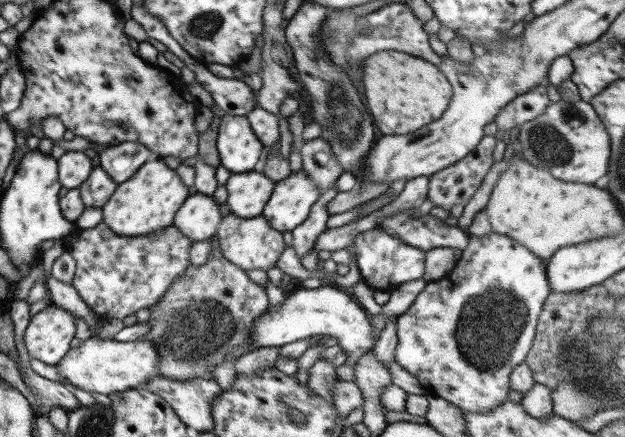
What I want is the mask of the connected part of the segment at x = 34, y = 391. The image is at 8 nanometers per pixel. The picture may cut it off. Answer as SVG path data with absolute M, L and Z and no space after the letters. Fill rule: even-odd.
M17 365L18 373L24 383L32 383L29 389L29 397L32 397L32 406L36 406L38 411L36 415L45 413L47 415L49 409L54 406L63 407L66 411L73 410L80 407L76 398L69 392L66 386L56 383L54 381L48 381L44 377L39 377L30 368L26 370L20 370ZM26 375L26 377L22 377Z

